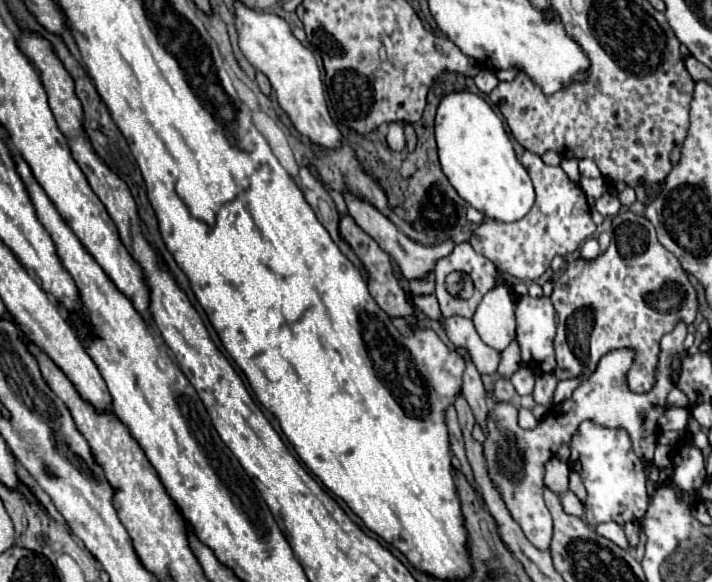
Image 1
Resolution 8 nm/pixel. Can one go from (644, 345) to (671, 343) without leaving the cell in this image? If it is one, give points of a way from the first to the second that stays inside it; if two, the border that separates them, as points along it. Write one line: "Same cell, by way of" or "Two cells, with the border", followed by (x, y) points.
Two cells, with the border (656, 384), (656, 370), (659, 364), (660, 342), (662, 336), (665, 336), (666, 334), (672, 332), (672, 330), (679, 323), (684, 323), (687, 327)

